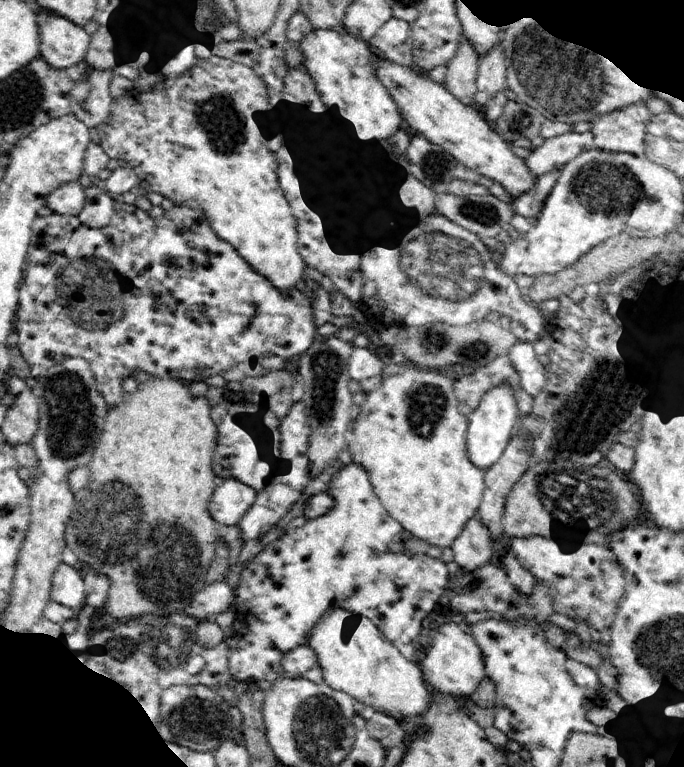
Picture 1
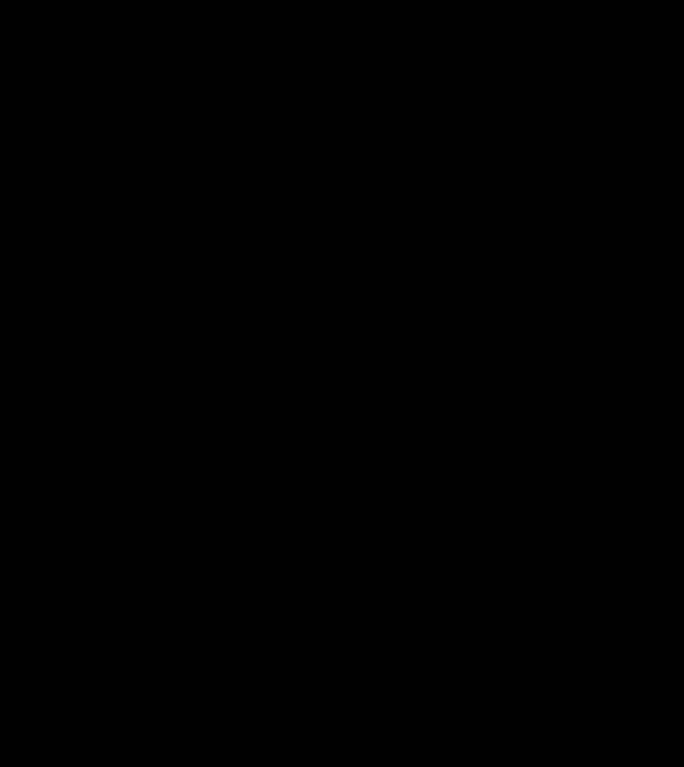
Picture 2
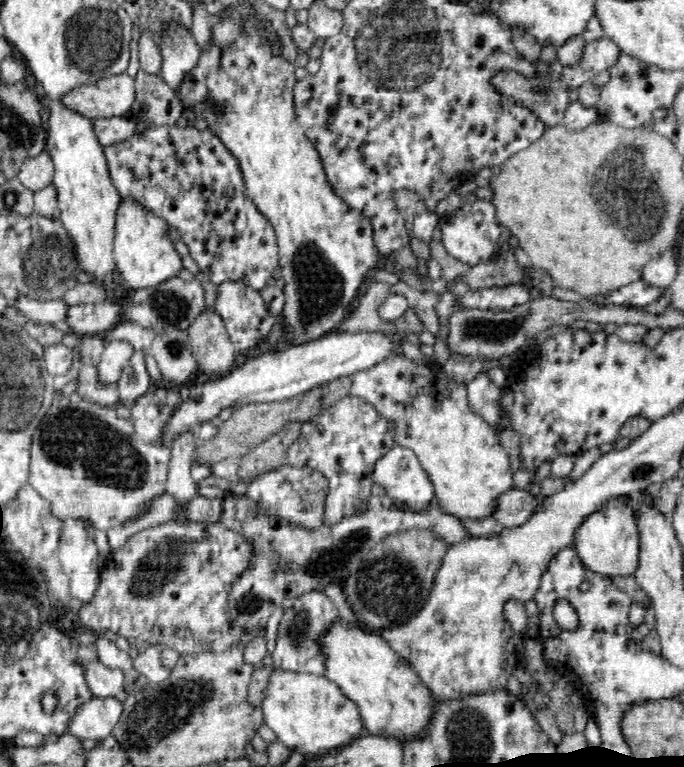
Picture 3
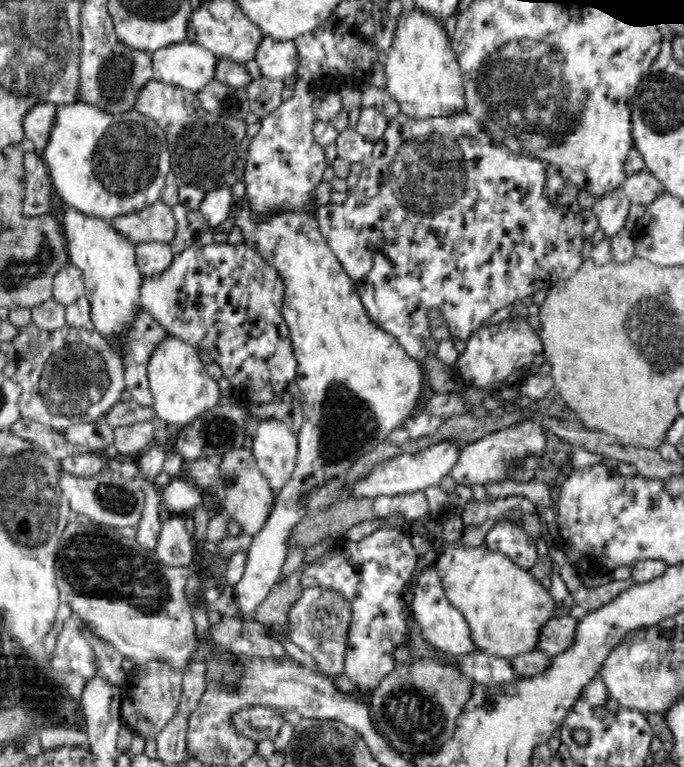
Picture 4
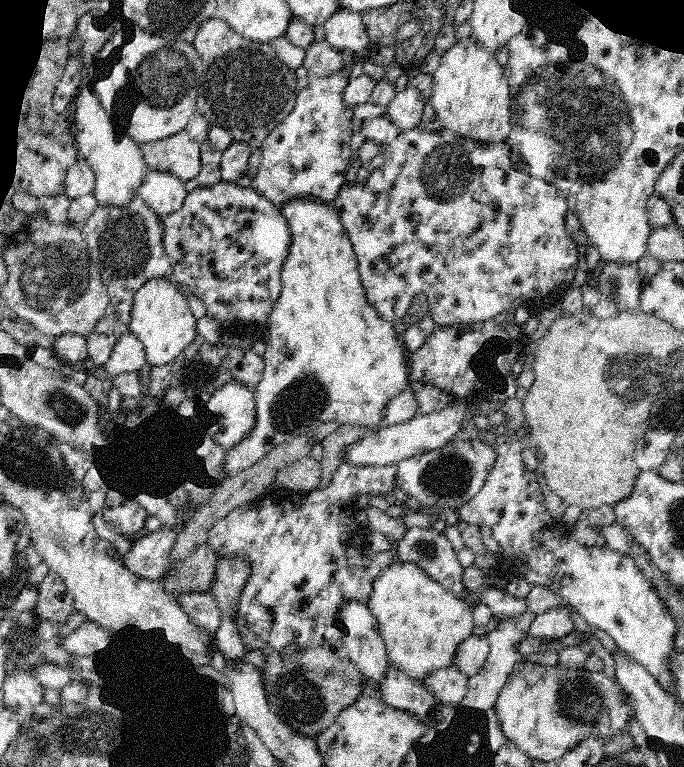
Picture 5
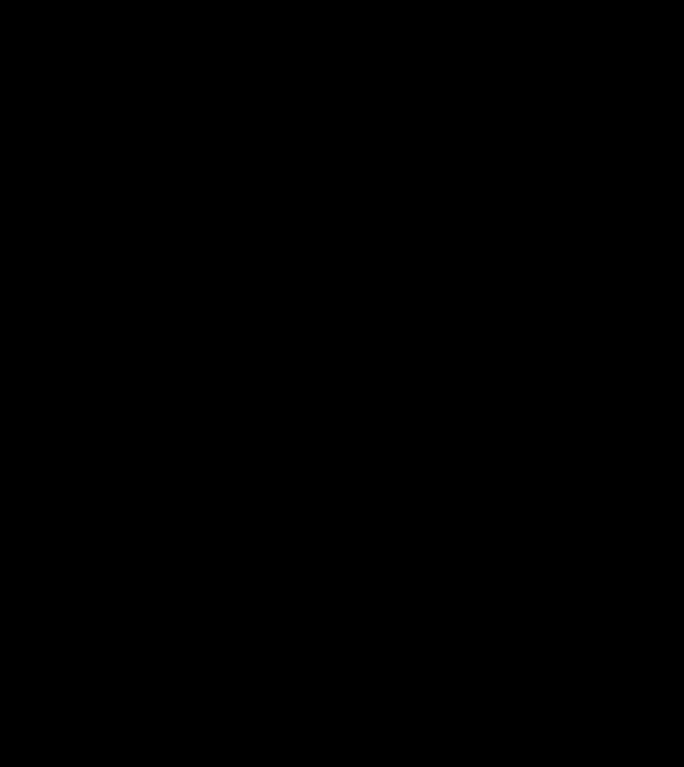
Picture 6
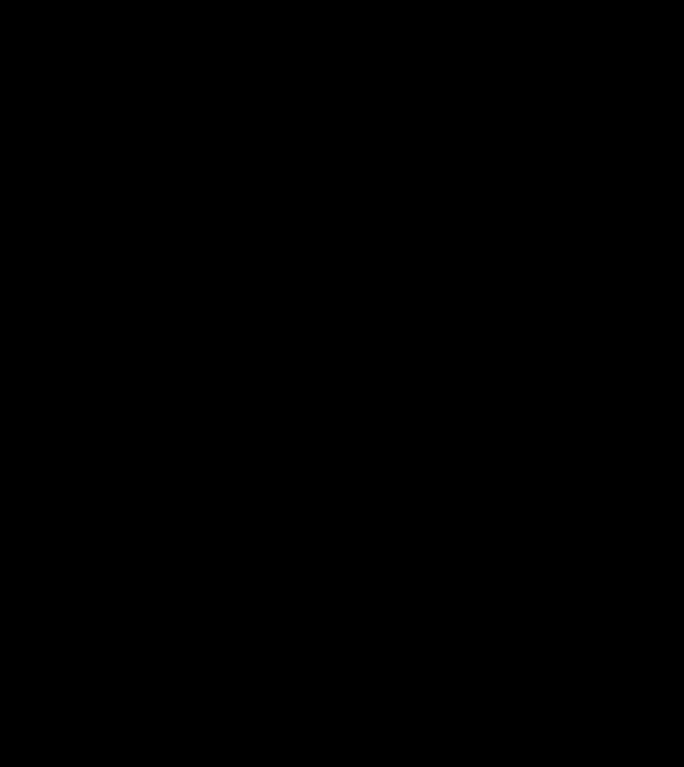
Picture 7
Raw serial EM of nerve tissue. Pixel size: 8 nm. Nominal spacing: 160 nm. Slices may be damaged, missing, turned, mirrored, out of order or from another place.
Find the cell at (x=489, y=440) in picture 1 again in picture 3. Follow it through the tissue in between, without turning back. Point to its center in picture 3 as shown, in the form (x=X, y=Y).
(x=400, y=472)

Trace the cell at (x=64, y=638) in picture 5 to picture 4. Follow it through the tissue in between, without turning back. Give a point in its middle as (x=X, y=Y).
(x=258, y=723)

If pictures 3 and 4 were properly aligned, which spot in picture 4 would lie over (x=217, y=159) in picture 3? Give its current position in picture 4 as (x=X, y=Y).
(x=245, y=282)

